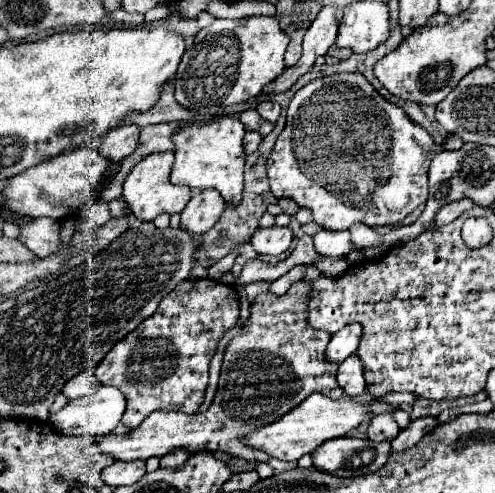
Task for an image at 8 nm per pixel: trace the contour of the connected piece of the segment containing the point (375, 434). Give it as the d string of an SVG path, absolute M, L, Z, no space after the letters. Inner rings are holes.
M390 414L374 416L368 424L368 438L374 440L374 442L392 440L392 438L396 438L398 432L400 432L400 428L398 428L398 424L394 422L394 418Z

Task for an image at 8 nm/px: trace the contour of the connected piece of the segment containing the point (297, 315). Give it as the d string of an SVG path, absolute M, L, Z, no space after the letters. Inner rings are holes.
M306 280L294 282L284 296L276 296L272 292L262 292L256 302L250 306L250 316L248 322L242 328L242 334L234 336L232 342L228 344L224 352L224 362L222 362L222 372L220 372L220 382L218 390L214 396L212 406L204 414L180 414L180 412L152 412L138 428L128 430L126 434L106 434L106 436L94 436L92 440L100 446L100 450L114 460L148 460L152 456L166 456L172 448L190 448L190 454L202 452L202 450L220 450L228 452L238 458L254 460L254 462L268 462L268 454L258 452L250 446L244 446L240 442L242 434L248 434L256 430L258 426L270 424L272 420L278 420L286 412L290 412L296 404L300 404L306 396L312 392L322 392L322 394L332 394L332 390L338 388L336 382L336 370L338 364L332 364L324 352L328 346L328 332L324 330L314 330L308 324L308 300L312 298L312 286Z

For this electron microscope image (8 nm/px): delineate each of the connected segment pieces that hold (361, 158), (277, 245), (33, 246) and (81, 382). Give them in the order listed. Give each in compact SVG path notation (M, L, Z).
M338 72L316 78L294 94L286 112L286 126L268 156L266 172L276 198L288 196L298 206L312 210L314 222L324 228L346 230L356 222L392 226L426 202L429 166L440 150L424 128L414 124L400 106L382 98L362 74Z
M270 226L258 228L250 240L258 254L282 254L288 250L294 234L288 226Z
M32 218L20 226L18 240L24 242L36 256L50 256L60 246L60 220Z
M84 370L80 372L78 376L74 376L72 380L68 380L62 388L62 394L68 398L68 400L76 400L76 398L82 398L82 396L88 396L92 392L96 392L96 388L100 386L96 374L92 370Z

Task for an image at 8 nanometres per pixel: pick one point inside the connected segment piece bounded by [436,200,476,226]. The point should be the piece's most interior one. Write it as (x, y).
(450, 212)

